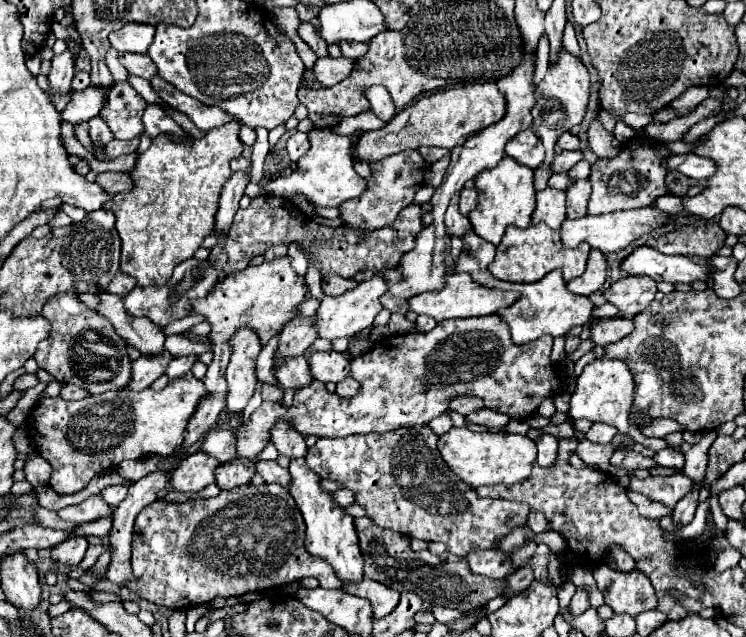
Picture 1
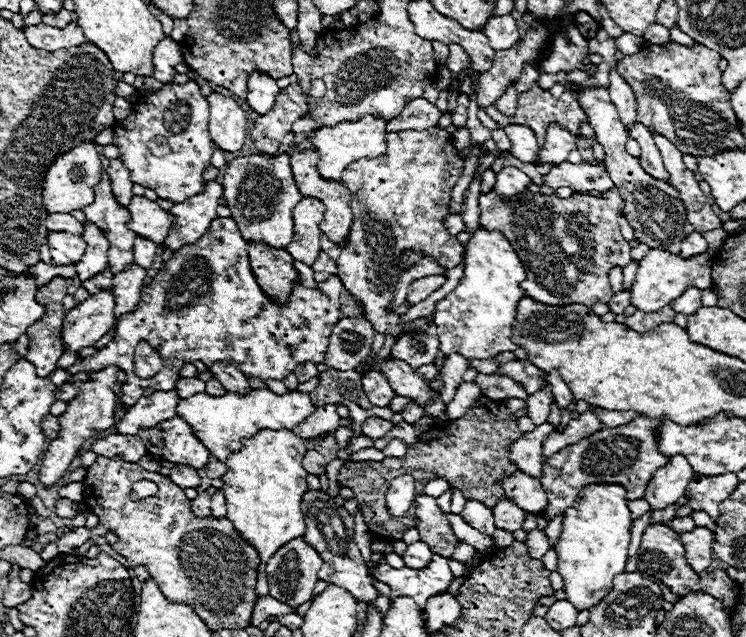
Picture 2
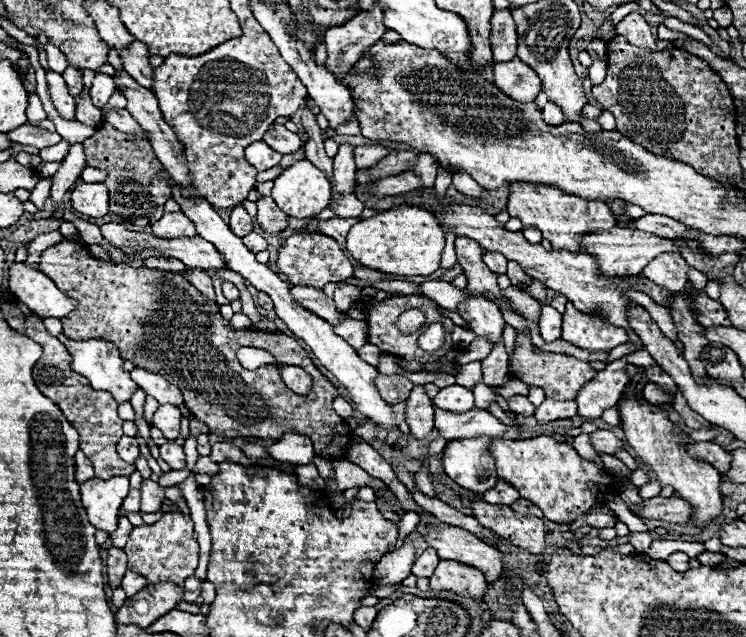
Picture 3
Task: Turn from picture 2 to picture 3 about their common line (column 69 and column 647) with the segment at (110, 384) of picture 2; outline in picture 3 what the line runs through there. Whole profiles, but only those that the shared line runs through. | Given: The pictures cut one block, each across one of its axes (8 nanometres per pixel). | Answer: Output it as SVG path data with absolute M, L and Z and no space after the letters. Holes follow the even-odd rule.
M638 388L634 390L632 398L622 402L622 428L626 434L628 444L636 450L638 458L650 468L654 474L654 480L660 486L672 486L674 496L684 498L692 506L692 516L688 524L706 528L714 518L722 514L722 494L720 494L720 472L710 466L708 462L702 462L698 458L690 458L686 452L686 432L682 432L676 424L670 422L668 410L654 408L648 402L636 402Z

